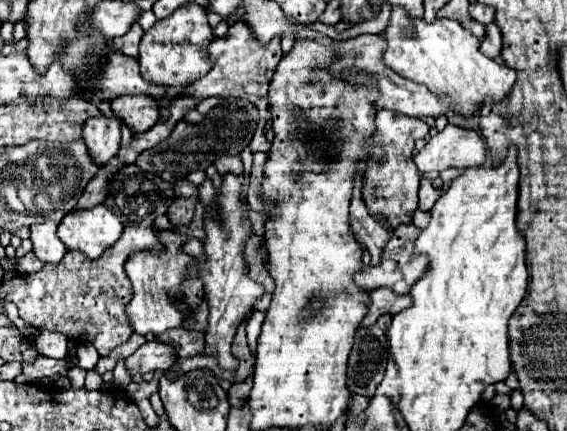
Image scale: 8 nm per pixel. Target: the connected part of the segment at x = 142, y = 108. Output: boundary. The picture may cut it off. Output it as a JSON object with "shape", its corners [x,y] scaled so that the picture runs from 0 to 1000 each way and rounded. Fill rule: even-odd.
{"shape":[[[210,223],[196,232],[196,255],[235,306],[259,306],[280,283],[280,255],[270,223]]]}

